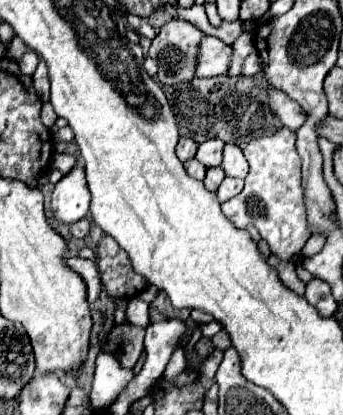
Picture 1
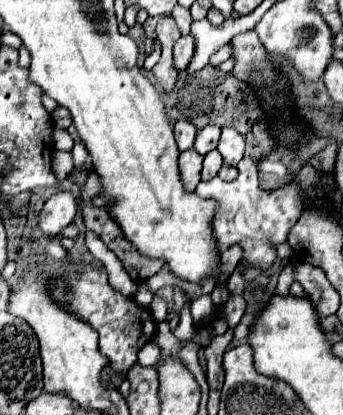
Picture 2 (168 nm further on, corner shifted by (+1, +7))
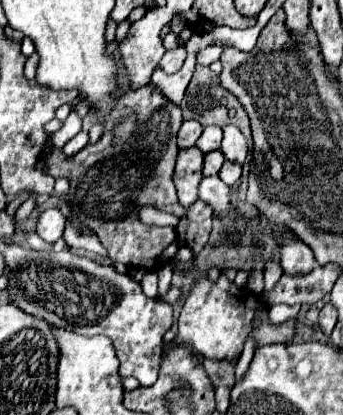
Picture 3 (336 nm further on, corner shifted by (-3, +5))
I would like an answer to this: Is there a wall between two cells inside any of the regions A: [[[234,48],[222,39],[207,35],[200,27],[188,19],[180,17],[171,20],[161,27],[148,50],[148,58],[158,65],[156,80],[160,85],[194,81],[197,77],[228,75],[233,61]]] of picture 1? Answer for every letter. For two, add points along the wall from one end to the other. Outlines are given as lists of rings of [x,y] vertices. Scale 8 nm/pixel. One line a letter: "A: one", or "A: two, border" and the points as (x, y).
A: two, border (206, 34), (198, 48), (197, 76)

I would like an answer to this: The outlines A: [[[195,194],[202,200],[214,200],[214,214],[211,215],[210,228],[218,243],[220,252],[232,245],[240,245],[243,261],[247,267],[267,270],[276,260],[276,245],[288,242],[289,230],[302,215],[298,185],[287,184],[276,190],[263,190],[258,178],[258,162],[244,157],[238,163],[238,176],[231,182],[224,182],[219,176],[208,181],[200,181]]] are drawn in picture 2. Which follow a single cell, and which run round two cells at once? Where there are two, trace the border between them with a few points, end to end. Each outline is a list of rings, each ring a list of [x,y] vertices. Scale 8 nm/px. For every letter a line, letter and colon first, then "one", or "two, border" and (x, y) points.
A: one

